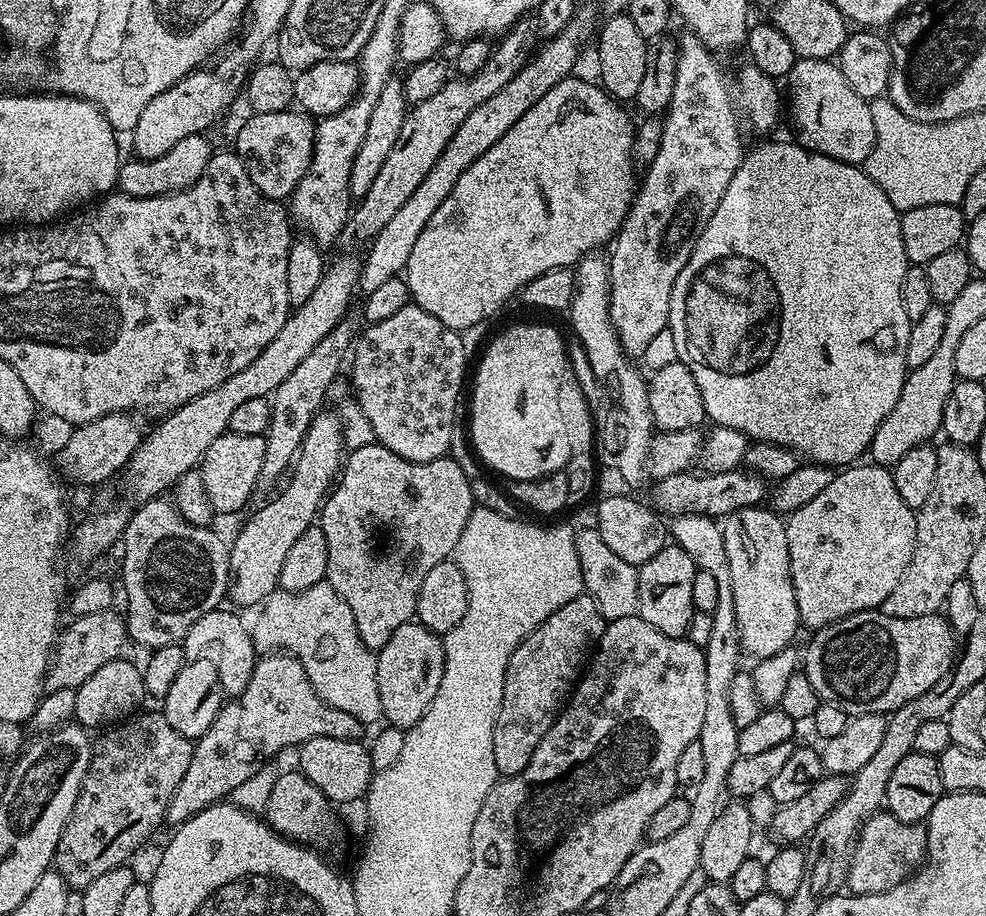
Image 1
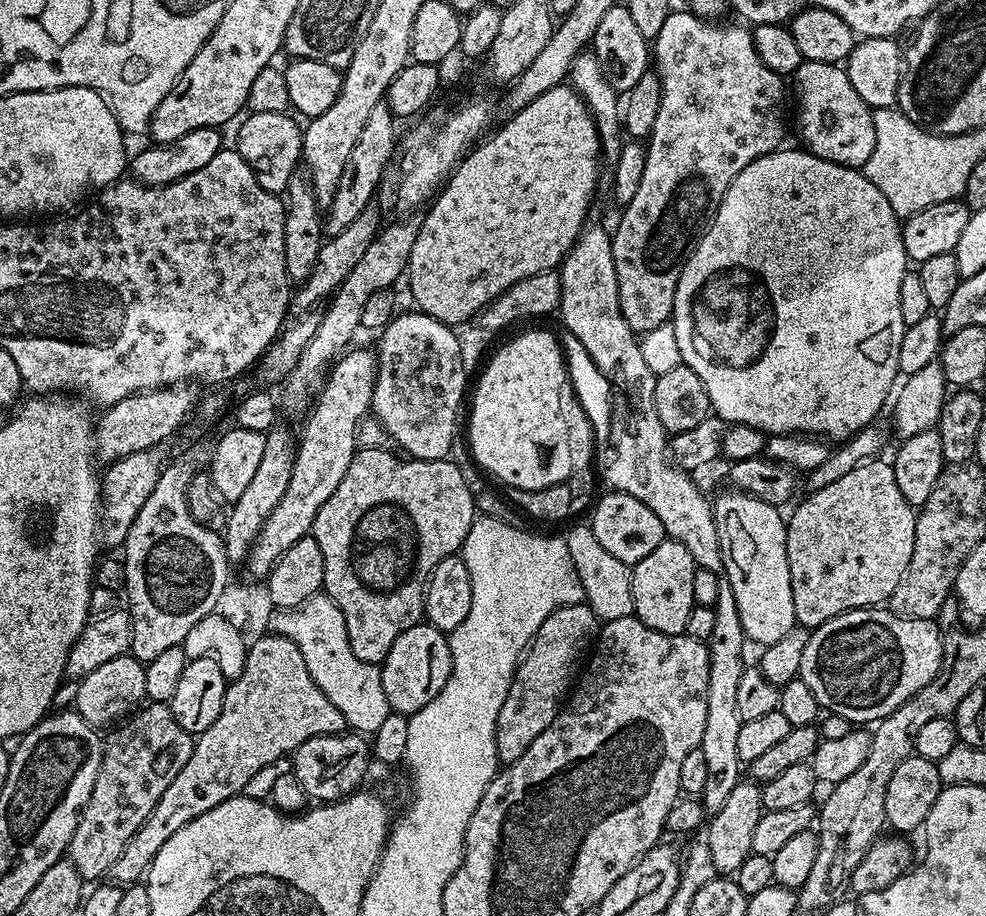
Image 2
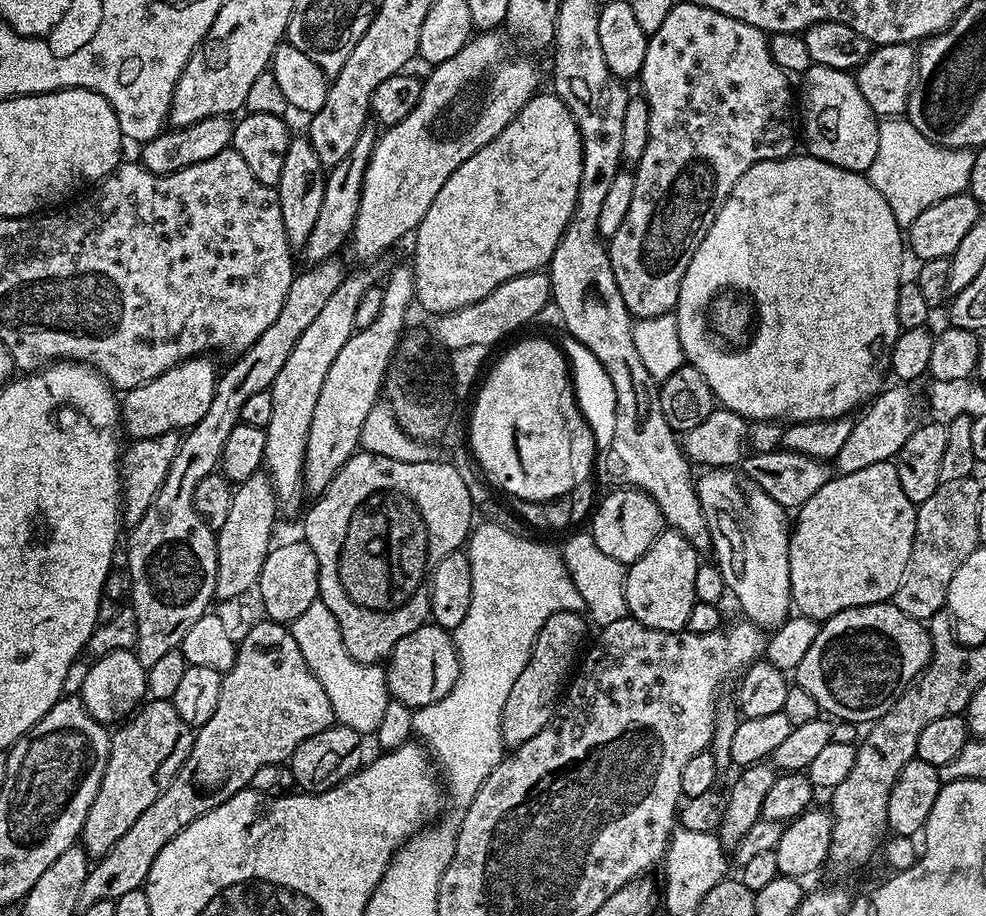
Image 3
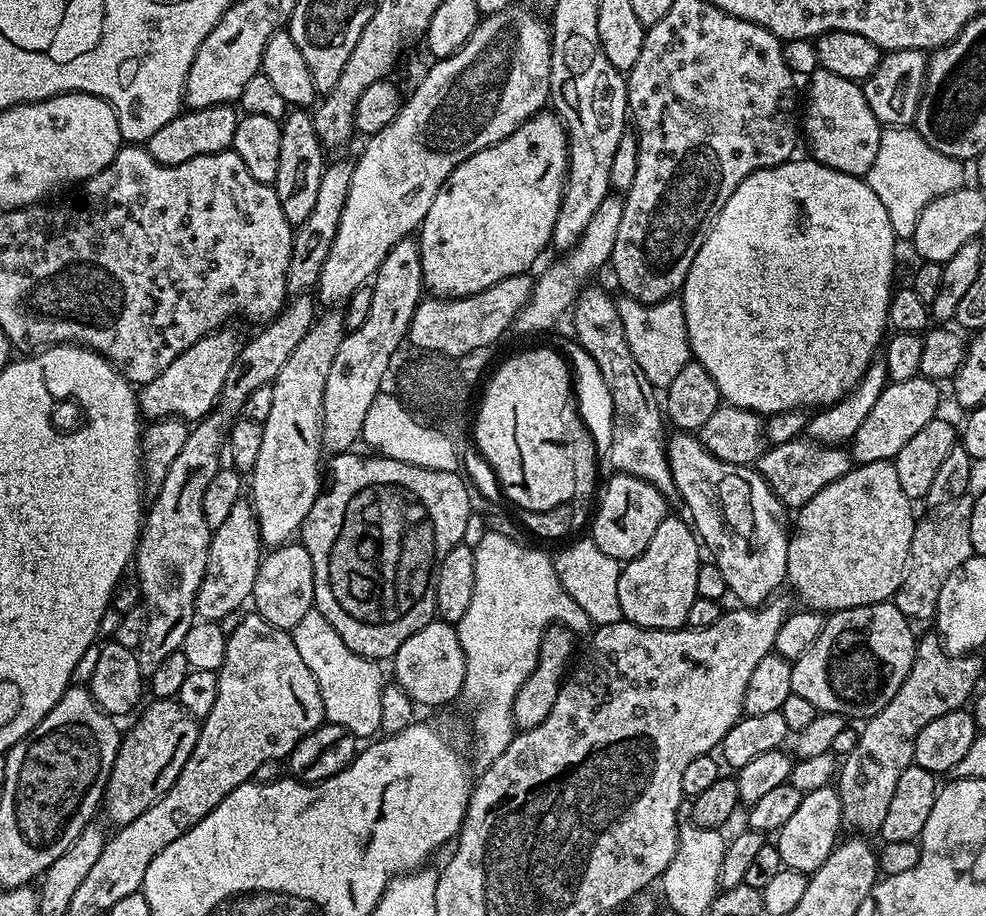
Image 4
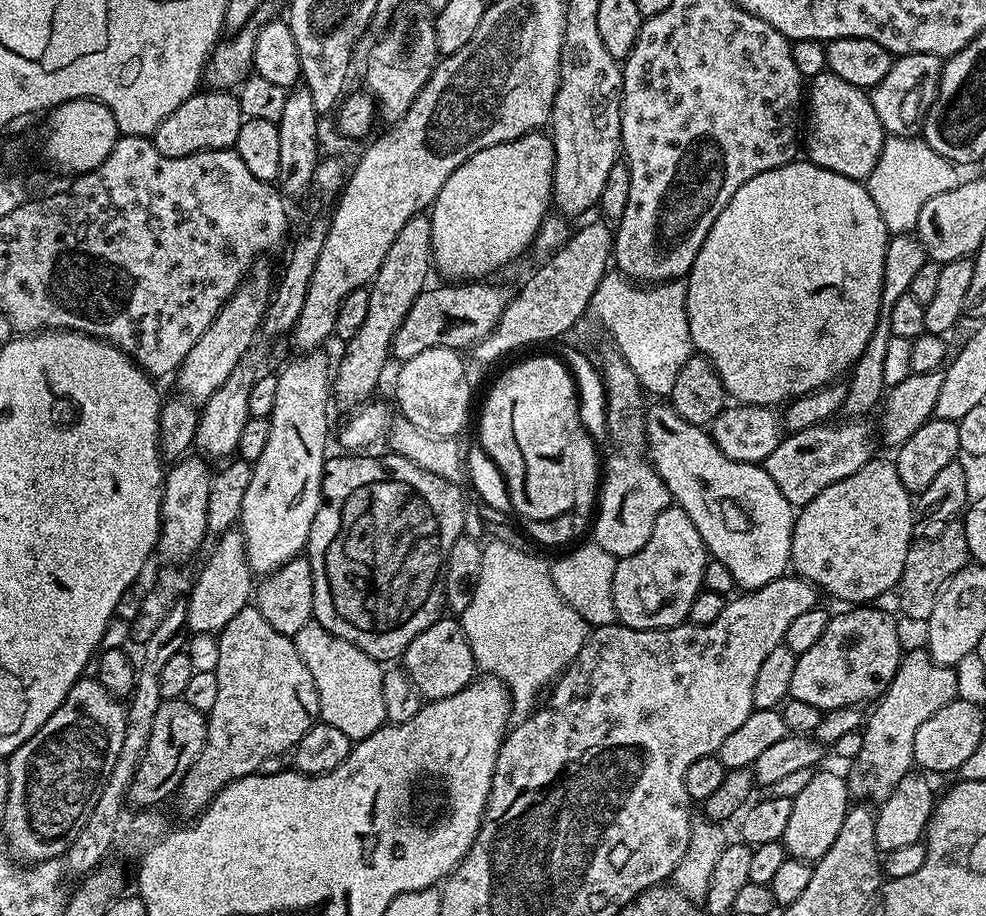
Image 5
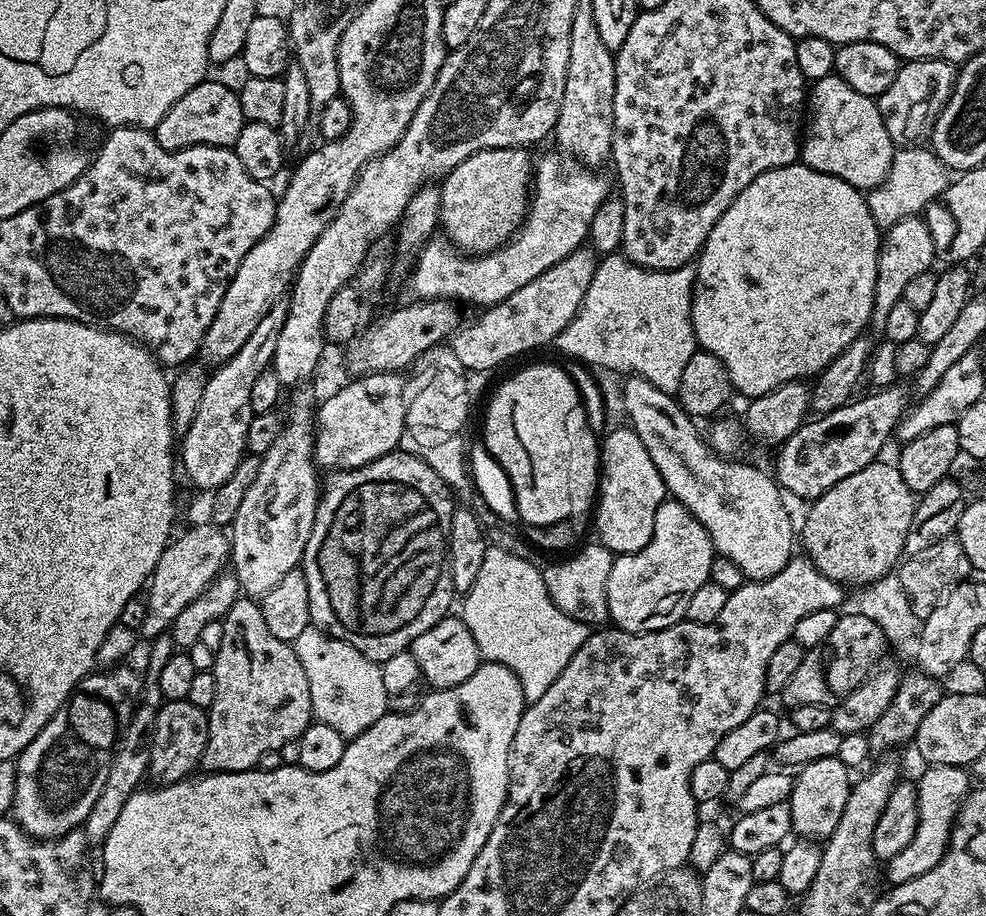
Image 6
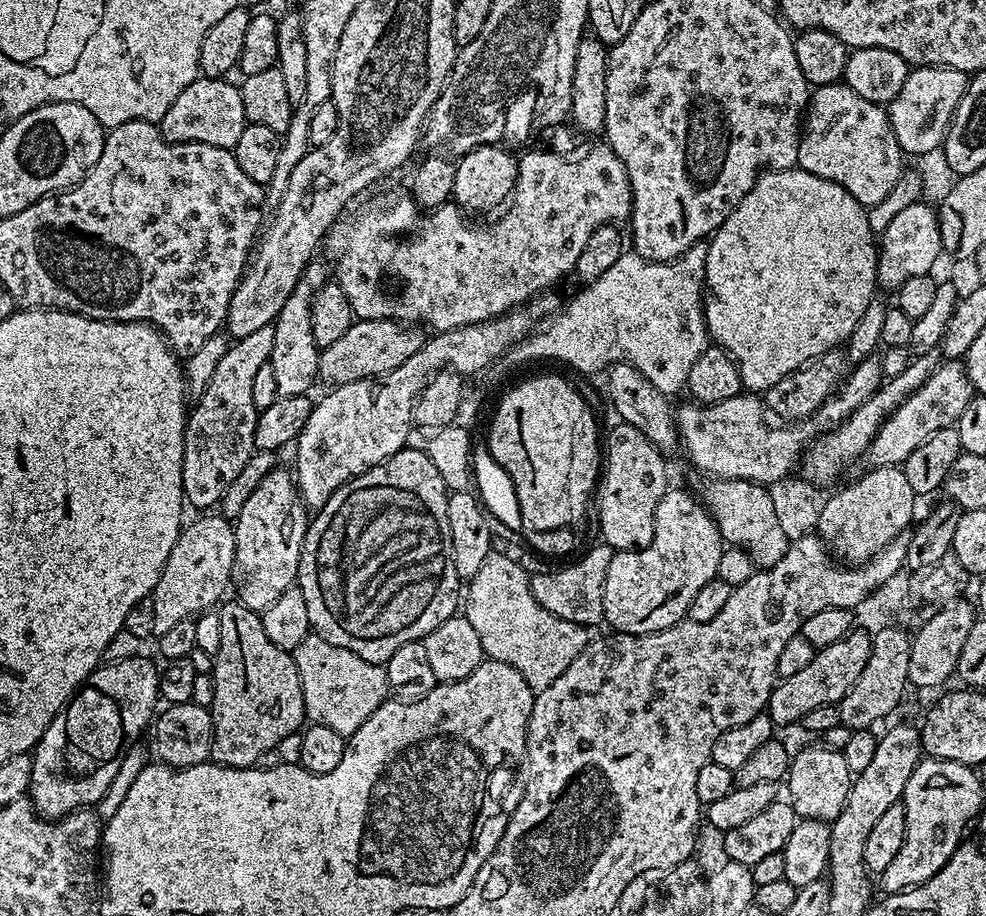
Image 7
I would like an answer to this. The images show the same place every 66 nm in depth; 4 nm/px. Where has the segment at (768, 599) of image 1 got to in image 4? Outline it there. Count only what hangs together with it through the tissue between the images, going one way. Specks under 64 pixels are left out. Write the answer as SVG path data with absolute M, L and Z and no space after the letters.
M677 431L675 434L669 435L666 440L668 450L668 465L672 471L672 477L676 483L676 491L679 499L684 499L684 504L688 507L687 515L690 517L690 523L699 539L702 541L703 547L713 552L714 563L718 566L718 570L722 570L722 578L726 578L726 586L729 593L734 597L737 596L739 603L744 606L759 606L765 600L777 595L781 591L780 583L783 585L788 578L786 570L786 554L788 553L788 537L790 535L790 520L786 515L786 509L782 501L770 490L770 486L763 480L755 467L746 464L731 464L730 462L722 462L718 458L714 458L714 454L710 454L704 449L704 443L695 435L687 432Z

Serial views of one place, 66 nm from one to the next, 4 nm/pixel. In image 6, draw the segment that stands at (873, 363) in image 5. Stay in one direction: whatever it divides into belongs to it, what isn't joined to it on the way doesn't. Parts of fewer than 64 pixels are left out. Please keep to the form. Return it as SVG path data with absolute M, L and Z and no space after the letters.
M920 216L902 218L902 222L894 222L894 226L890 226L883 233L878 254L878 274L874 278L874 306L872 316L868 319L868 325L873 333L884 333L886 317L890 315L894 302L904 299L906 285L916 275L929 271L933 267L932 260L936 259L934 238L930 238L930 230Z

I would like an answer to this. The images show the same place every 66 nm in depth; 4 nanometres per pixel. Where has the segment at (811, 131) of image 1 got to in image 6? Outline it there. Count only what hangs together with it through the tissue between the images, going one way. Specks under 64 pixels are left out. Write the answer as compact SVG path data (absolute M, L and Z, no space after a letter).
M833 74L811 85L806 112L812 115L812 136L803 137L799 155L806 167L842 178L842 182L861 190L882 183L890 170L894 145L873 97L858 94L854 86L846 86L842 77Z

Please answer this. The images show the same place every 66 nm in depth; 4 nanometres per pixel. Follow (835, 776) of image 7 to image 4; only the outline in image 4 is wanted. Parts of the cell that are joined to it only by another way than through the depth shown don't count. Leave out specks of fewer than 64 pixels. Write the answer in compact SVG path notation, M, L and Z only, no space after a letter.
M835 787L804 793L802 802L798 802L798 810L794 810L793 816L786 821L786 826L782 826L774 836L784 867L805 874L816 872L818 866L822 866L822 862L826 862L826 858L830 858L830 854L836 849L842 836L840 828L842 829L842 802Z

